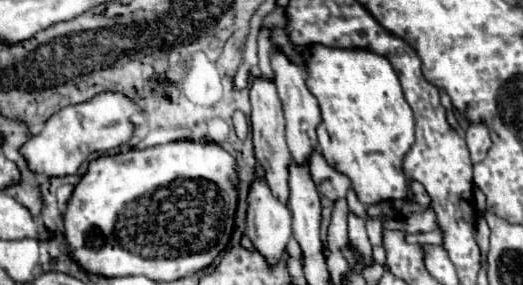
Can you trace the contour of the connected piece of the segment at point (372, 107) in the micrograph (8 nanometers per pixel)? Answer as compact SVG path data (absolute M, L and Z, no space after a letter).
M311 44L305 66L307 86L321 106L317 136L325 160L349 176L363 204L407 198L401 160L415 142L415 122L391 62L365 48L343 50Z

